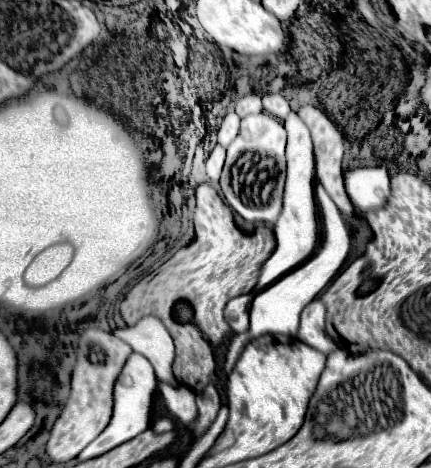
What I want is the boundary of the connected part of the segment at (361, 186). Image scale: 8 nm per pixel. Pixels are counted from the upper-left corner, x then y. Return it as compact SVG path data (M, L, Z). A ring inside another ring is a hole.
M386 167L350 169L344 173L344 183L348 197L360 215L386 205L390 195L390 177Z

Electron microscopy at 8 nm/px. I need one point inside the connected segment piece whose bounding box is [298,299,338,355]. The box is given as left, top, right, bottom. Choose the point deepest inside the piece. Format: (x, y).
(312, 331)

